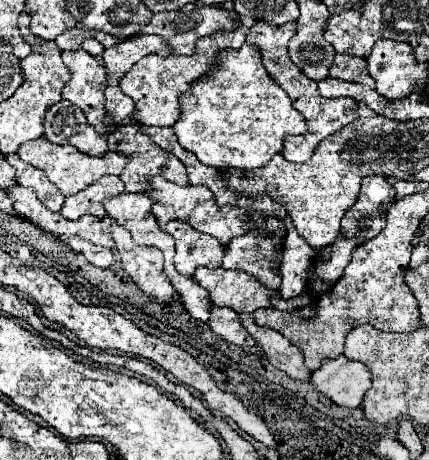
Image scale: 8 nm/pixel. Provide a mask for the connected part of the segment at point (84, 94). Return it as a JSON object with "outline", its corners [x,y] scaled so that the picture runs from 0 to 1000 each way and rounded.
{"outline":[[[196,107],[145,111],[145,133],[168,163],[163,180],[145,193],[145,215],[182,228],[205,267],[224,276],[224,285],[242,289],[242,189],[252,185],[242,146]]]}

